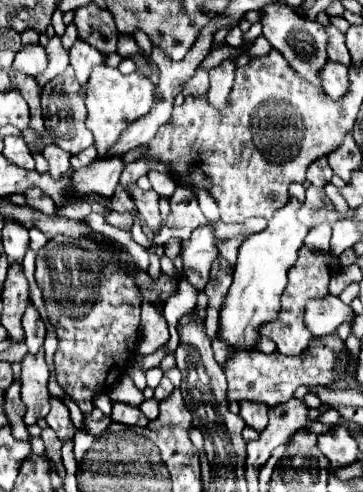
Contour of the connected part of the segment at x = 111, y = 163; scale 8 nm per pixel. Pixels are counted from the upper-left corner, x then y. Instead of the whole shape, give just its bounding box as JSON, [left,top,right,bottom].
[66,156,124,198]

